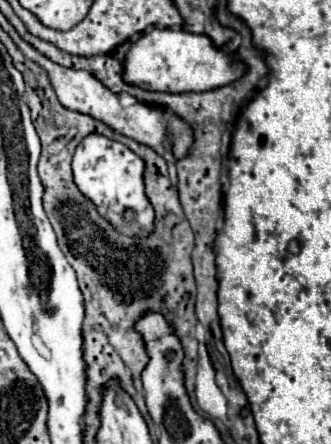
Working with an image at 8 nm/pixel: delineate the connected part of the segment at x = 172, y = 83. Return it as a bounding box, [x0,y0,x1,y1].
[123,29,241,91]

